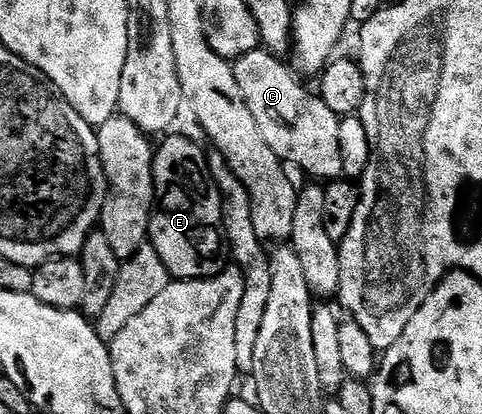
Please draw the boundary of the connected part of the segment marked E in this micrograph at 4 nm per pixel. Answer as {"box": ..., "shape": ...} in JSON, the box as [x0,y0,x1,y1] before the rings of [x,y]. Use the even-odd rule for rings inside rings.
{"box":[148,136,224,280],"shape":[[[169,136],[154,153],[154,206],[150,210],[148,240],[174,280],[205,280],[219,271],[218,255],[224,252],[222,197],[210,178],[207,153],[202,153],[186,136]]]}

